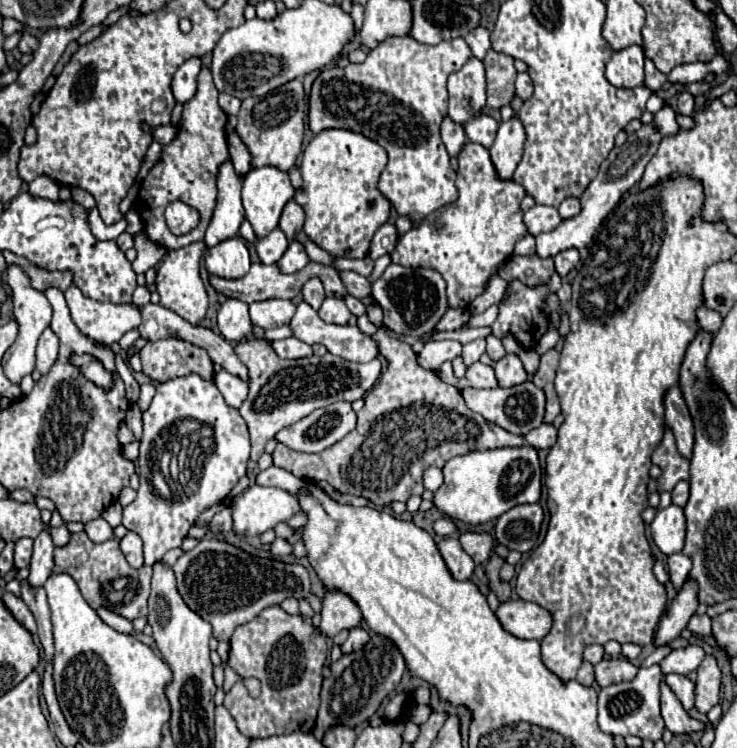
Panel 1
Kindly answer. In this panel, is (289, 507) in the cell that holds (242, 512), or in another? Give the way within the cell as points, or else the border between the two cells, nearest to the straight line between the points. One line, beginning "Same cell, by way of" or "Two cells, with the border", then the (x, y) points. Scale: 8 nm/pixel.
Same cell, by way of (265, 507)

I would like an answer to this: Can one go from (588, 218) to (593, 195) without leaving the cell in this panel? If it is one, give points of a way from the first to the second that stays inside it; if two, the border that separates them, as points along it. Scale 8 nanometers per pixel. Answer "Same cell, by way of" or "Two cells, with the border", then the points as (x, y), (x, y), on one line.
Same cell, by way of (592, 207)

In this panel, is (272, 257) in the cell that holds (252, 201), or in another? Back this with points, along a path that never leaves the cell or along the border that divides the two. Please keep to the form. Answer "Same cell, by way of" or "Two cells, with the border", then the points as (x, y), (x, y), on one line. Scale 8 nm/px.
Two cells, with the border (246, 220), (252, 225), (257, 237), (265, 237), (265, 235), (268, 235), (278, 226)

